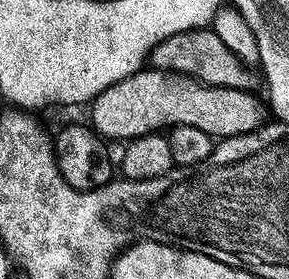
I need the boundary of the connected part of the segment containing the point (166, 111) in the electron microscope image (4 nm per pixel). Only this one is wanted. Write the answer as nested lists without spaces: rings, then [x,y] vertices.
[[[145,66],[139,72],[122,78],[122,82],[114,82],[114,86],[96,96],[90,105],[90,127],[106,140],[112,138],[121,142],[182,126],[194,126],[194,130],[202,130],[213,138],[217,132],[241,136],[255,132],[266,120],[265,101],[252,94],[242,88],[210,86],[200,80]]]

